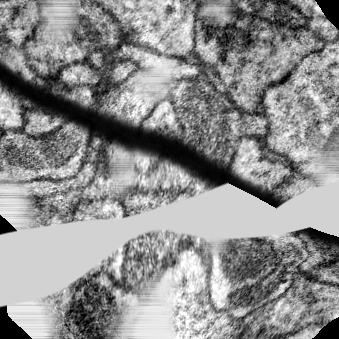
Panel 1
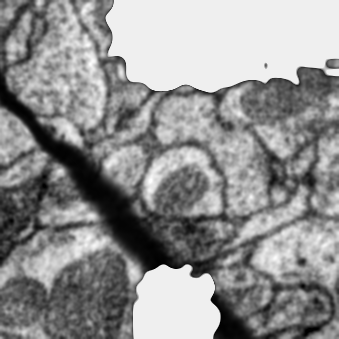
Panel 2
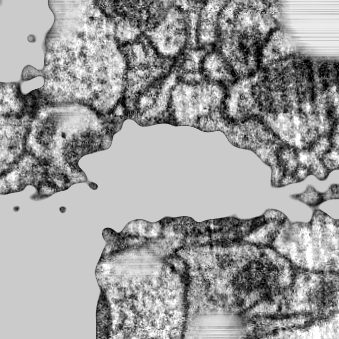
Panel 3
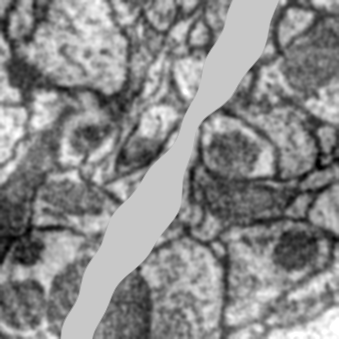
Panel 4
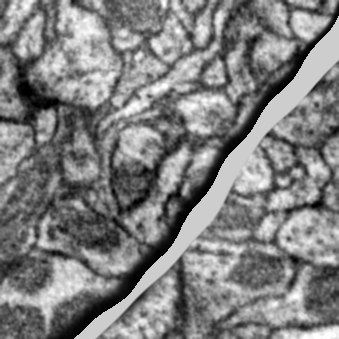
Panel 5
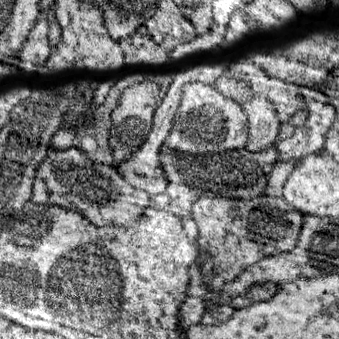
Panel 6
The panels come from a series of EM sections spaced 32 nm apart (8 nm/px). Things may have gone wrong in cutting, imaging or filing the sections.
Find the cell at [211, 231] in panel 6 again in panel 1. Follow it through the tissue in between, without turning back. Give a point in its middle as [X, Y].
[249, 55]

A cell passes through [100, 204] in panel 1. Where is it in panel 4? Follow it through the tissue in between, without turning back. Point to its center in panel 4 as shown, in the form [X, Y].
[163, 12]

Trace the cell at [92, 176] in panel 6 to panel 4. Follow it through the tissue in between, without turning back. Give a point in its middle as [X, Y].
[62, 199]

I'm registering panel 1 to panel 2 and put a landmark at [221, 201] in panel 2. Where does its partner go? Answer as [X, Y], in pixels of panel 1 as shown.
[157, 105]

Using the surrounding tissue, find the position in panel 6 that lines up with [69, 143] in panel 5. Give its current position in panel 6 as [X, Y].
[67, 94]

